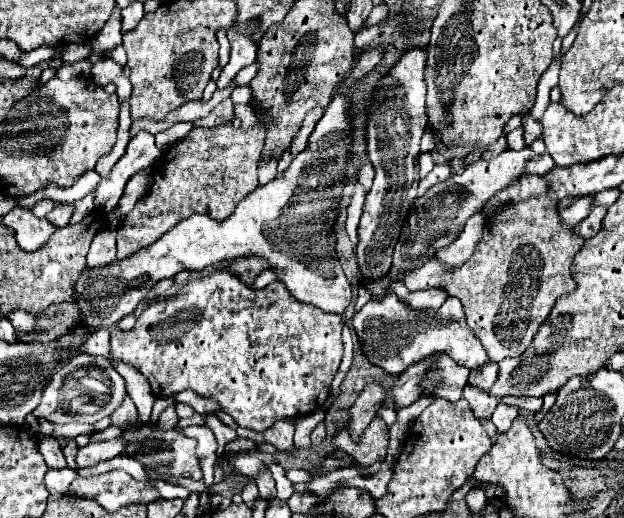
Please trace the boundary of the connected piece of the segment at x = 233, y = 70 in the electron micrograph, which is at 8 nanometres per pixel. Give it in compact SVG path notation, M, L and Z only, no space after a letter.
M227 32L227 38L231 44L231 58L217 80L219 88L229 86L229 82L237 76L237 72L241 68L245 68L257 60L257 48L255 48L255 44L251 44L251 40L243 40L243 36L235 36L235 32Z

